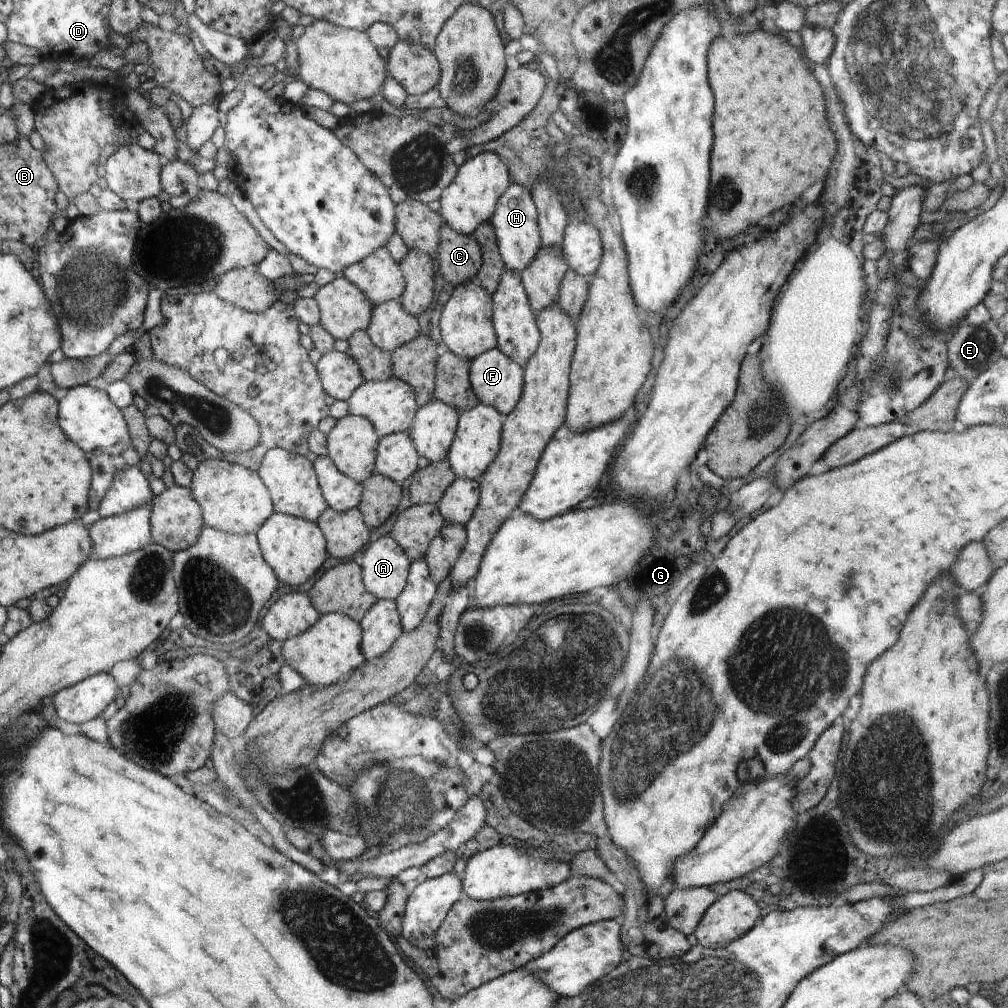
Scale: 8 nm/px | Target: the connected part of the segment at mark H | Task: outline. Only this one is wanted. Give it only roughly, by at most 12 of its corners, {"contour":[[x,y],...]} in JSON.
{"contour":[[511,182],[491,218],[506,270],[542,245],[531,192]]}

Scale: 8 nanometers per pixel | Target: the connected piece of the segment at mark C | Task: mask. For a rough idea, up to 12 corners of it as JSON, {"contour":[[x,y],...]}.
{"contour":[[446,223],[438,268],[453,287],[476,281],[482,250]]}

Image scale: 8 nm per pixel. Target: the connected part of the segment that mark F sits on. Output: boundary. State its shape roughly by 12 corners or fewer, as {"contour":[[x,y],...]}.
{"contour":[[498,346],[473,358],[480,403],[503,417],[516,408],[523,367]]}

